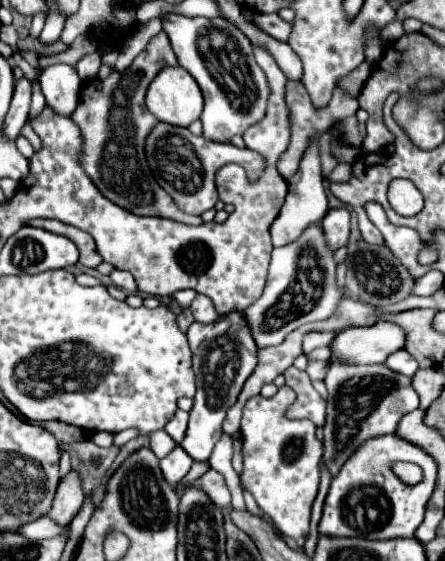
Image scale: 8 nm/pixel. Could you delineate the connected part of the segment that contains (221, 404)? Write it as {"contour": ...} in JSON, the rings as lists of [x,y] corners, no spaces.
{"contour":[[[235,310],[227,316],[217,318],[211,324],[193,322],[187,330],[187,340],[193,352],[193,372],[197,378],[197,394],[193,398],[193,408],[189,416],[189,428],[181,442],[183,450],[193,460],[209,460],[213,446],[223,434],[223,420],[227,408],[231,408],[251,372],[257,366],[257,344],[253,340],[251,328],[243,318],[243,312]]]}

